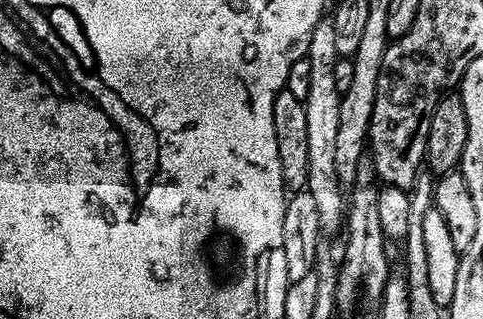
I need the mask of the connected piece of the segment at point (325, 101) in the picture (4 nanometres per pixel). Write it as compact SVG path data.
M322 16L319 24L315 24L307 57L311 64L311 80L307 84L307 96L303 99L307 112L307 188L315 199L322 231L340 231L347 214L347 198L335 174L335 140L339 129L341 93L335 88L334 81L335 64L339 55L335 48L335 24L332 17Z

